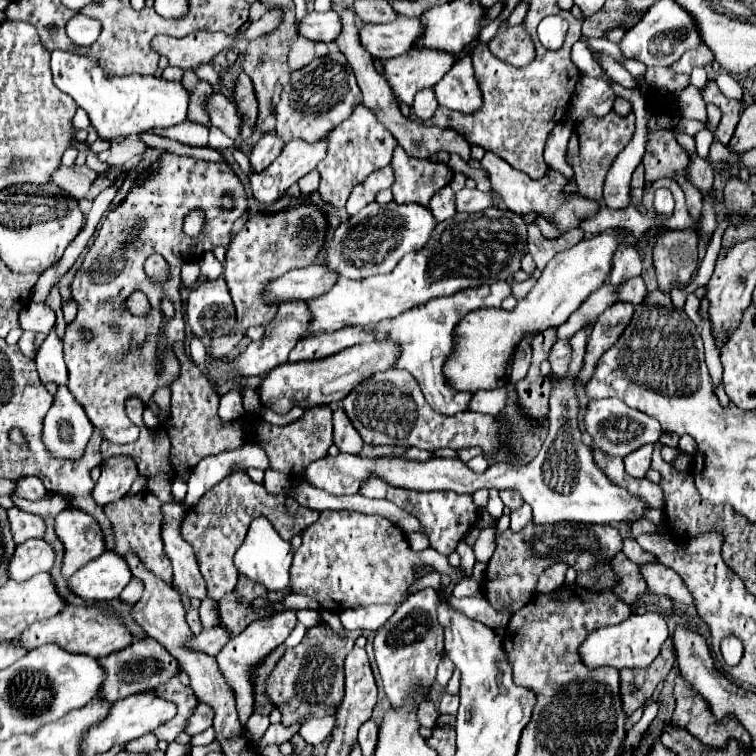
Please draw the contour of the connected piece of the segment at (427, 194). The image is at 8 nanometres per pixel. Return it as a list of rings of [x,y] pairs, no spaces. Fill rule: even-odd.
[[[396,148],[392,158],[396,182],[392,186],[396,204],[420,204],[428,206],[430,198],[452,180],[452,170],[446,164],[416,160],[406,156],[404,150]]]

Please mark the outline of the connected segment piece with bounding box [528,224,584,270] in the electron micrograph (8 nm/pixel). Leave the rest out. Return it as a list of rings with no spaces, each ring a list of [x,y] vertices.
[[[534,224],[528,226],[528,252],[532,254],[538,270],[542,270],[558,252],[564,252],[564,250],[576,246],[576,242],[580,242],[580,240],[584,240],[584,232],[578,228],[566,232],[564,236],[560,236],[556,240],[546,240]]]

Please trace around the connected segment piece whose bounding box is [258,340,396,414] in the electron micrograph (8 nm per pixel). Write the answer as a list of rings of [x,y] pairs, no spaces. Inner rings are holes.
[[[376,340],[366,344],[354,344],[344,352],[330,356],[328,360],[314,360],[314,362],[286,362],[278,368],[270,370],[268,376],[258,386],[260,404],[270,408],[276,414],[288,414],[294,406],[300,408],[314,408],[314,406],[330,406],[332,402],[344,400],[348,392],[372,376],[374,372],[392,368],[392,360],[396,360],[396,348],[392,344],[376,344]]]

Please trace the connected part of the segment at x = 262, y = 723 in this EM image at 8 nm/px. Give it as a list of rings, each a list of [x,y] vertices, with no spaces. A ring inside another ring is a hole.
[[[256,712],[250,720],[248,720],[248,724],[244,726],[244,730],[246,730],[246,734],[250,736],[250,732],[258,738],[265,733],[266,729],[270,725],[270,720],[268,720],[268,716],[264,718],[266,714],[260,714],[260,712]],[[256,716],[260,716],[260,718],[256,718]]]

